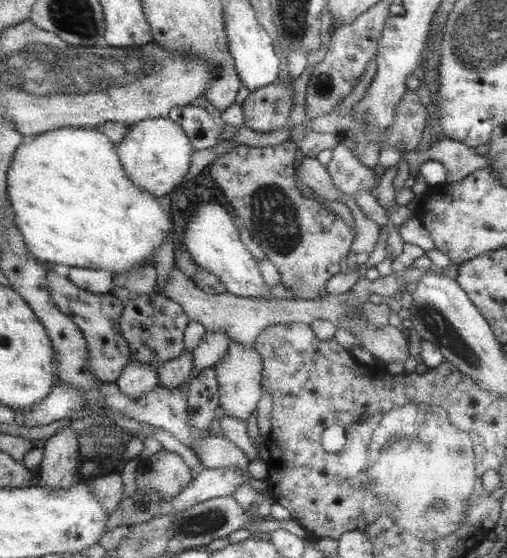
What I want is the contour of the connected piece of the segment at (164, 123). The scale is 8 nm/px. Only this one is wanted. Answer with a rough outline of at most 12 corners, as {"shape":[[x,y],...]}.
{"shape":[[169,118],[133,124],[119,144],[137,187],[166,199],[191,167],[193,143]]}

